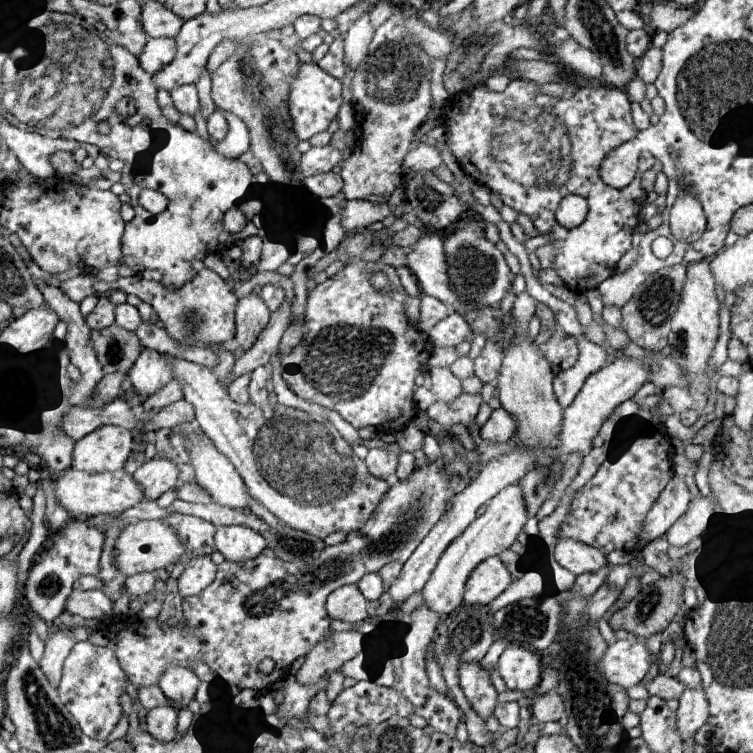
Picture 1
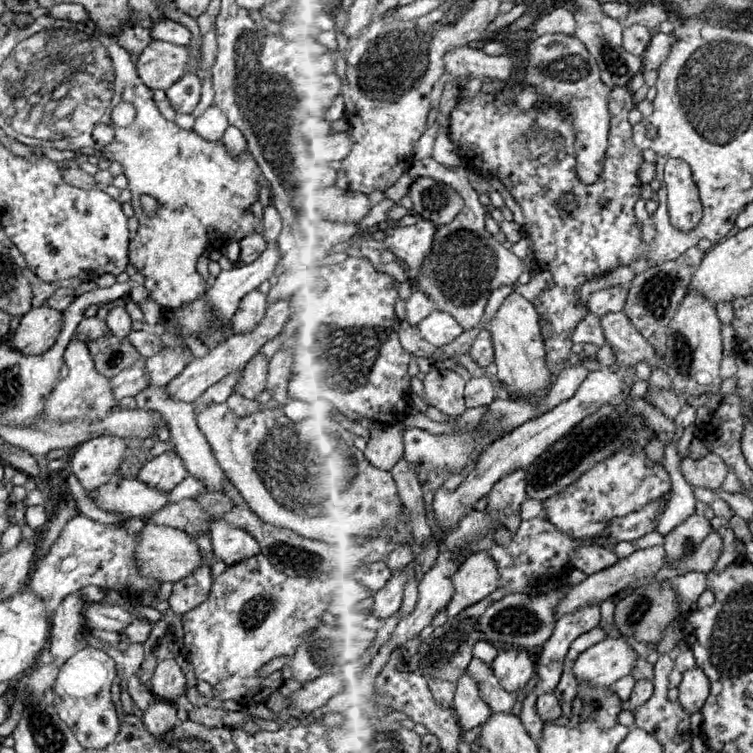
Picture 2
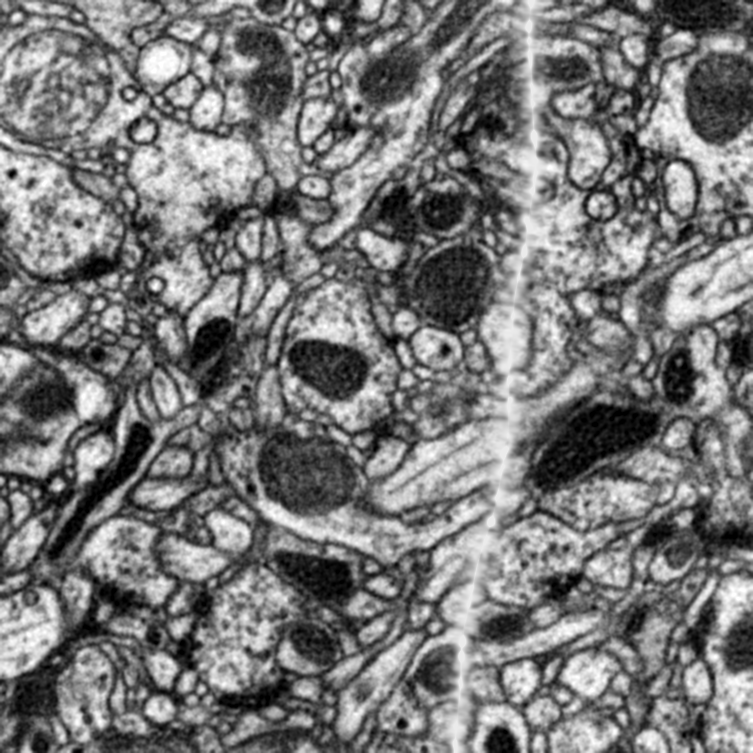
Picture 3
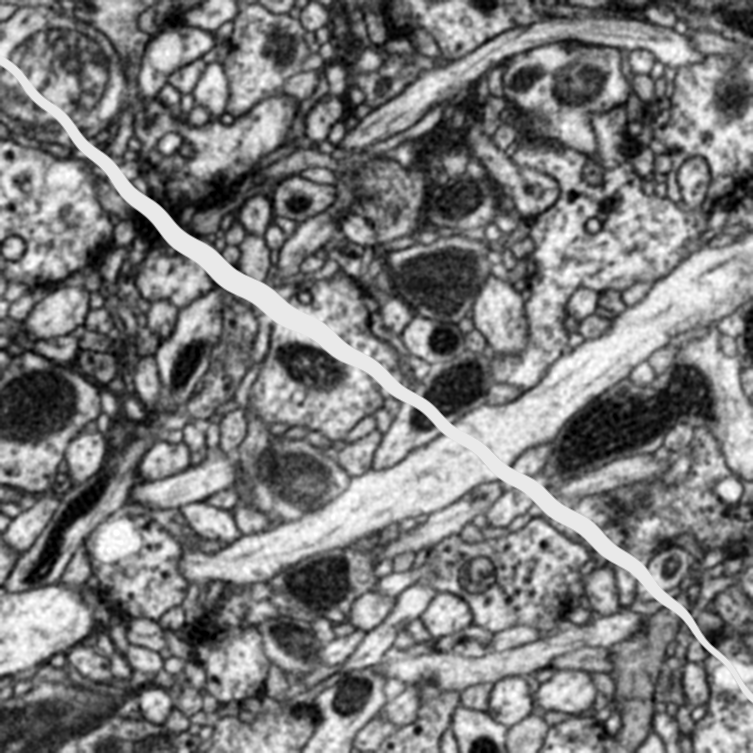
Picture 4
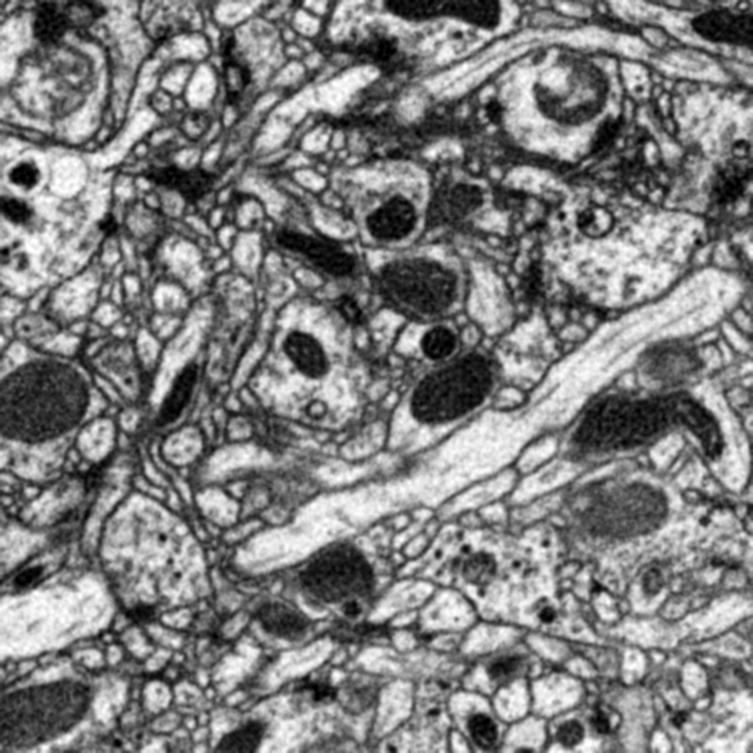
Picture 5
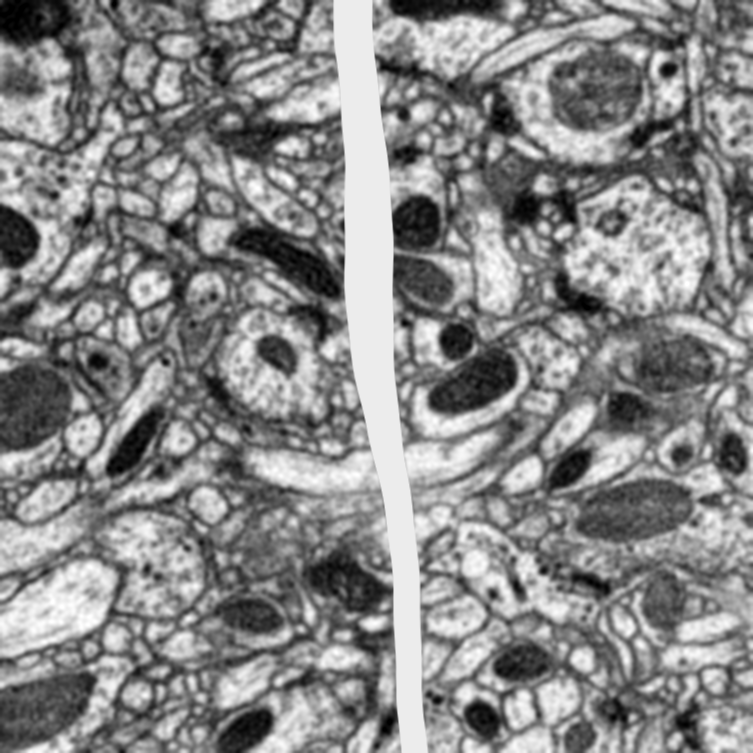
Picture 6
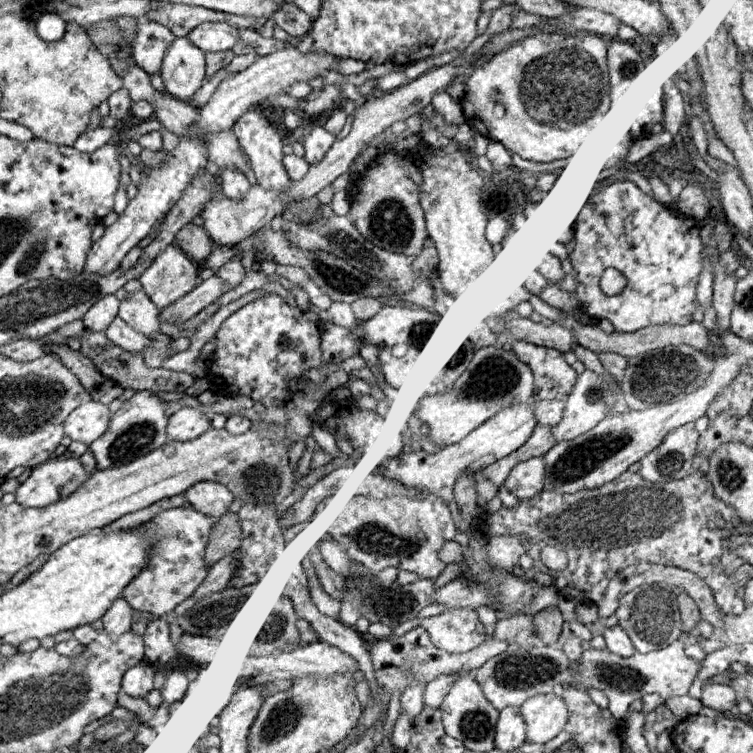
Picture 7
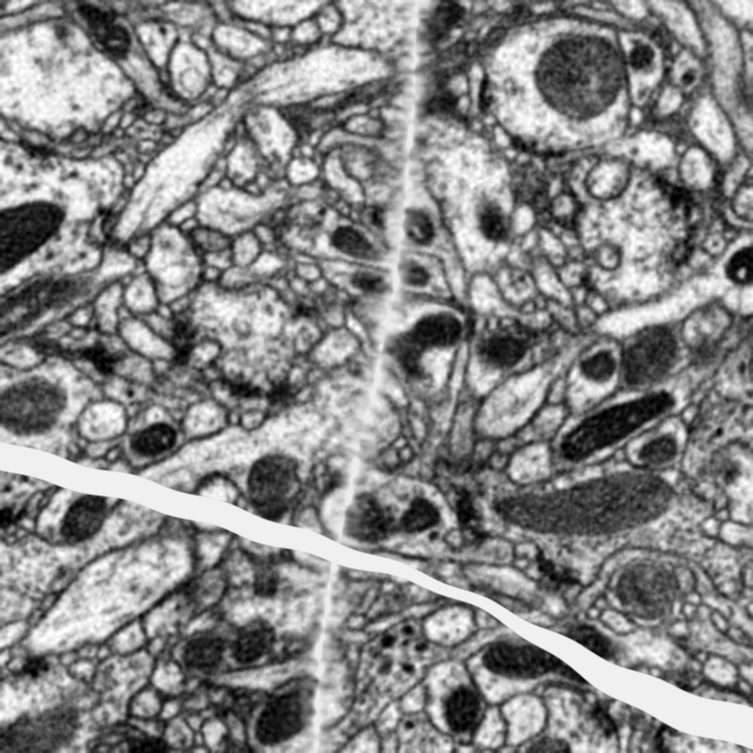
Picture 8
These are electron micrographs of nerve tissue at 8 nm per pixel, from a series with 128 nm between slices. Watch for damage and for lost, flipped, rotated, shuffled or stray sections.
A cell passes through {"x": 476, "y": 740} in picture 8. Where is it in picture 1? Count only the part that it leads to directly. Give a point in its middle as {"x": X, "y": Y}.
{"x": 521, "y": 669}

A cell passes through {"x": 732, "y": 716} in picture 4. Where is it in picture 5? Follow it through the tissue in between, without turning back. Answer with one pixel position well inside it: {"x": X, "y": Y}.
{"x": 732, "y": 742}

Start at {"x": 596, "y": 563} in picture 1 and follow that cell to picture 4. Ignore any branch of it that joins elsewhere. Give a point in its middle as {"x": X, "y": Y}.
{"x": 601, "y": 585}

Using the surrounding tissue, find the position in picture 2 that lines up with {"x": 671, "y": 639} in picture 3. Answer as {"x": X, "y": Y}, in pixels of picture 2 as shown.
{"x": 670, "y": 638}

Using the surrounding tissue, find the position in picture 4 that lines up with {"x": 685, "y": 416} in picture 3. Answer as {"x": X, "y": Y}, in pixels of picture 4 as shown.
{"x": 693, "y": 411}

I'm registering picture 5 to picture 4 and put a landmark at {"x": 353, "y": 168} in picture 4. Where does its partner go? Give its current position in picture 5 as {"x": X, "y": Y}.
{"x": 348, "y": 174}

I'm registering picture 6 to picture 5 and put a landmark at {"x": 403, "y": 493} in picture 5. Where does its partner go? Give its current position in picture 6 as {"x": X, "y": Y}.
{"x": 417, "y": 492}

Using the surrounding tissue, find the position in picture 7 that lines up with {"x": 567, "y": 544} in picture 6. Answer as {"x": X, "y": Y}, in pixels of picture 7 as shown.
{"x": 558, "y": 551}

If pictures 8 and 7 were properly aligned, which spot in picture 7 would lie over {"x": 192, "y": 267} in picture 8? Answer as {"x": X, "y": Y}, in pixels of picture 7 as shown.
{"x": 185, "y": 275}

